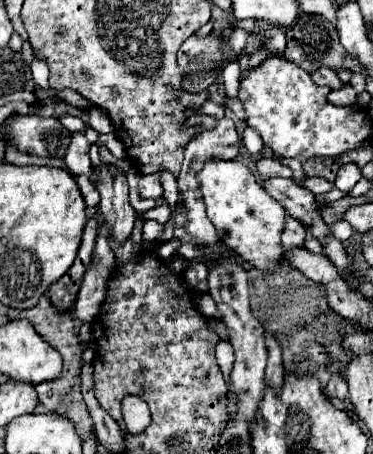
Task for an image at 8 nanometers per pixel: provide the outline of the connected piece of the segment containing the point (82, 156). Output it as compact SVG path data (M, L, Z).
M84 131L82 133L72 133L70 145L68 145L66 157L64 157L68 171L72 171L74 175L86 175L86 177L90 177L92 163L90 163L88 151L90 151L90 143L88 143Z

